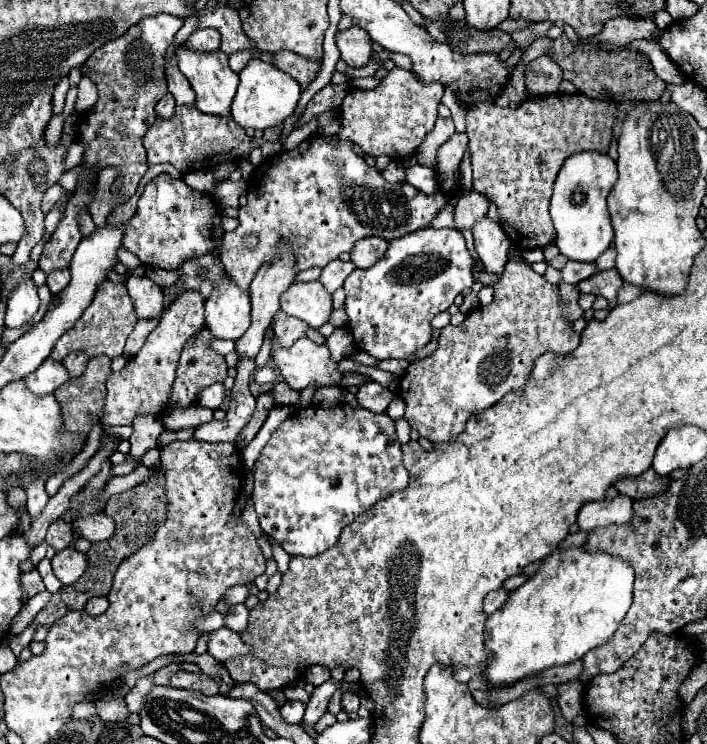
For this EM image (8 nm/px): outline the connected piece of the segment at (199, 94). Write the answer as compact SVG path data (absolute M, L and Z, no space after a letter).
M184 45L178 47L178 69L184 73L184 77L190 81L190 87L196 93L196 109L202 113L218 115L218 117L230 117L230 103L236 95L238 87L238 73L234 73L228 67L228 55L218 51L218 53L196 53L186 49Z

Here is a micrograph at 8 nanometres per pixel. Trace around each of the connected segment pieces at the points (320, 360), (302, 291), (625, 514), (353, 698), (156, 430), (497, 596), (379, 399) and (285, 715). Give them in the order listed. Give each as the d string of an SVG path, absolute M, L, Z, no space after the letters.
M308 337L298 339L290 349L276 349L272 353L272 361L280 369L284 381L296 391L302 391L310 385L314 385L314 387L342 387L342 383L340 383L342 373L338 371L338 363L332 361L328 347L318 345Z
M320 281L292 283L282 295L280 307L286 315L298 317L314 329L328 323L334 311L332 295L322 287Z
M616 495L614 499L590 501L582 505L578 513L578 525L584 531L592 531L596 527L608 525L628 525L634 519L632 513L632 499L624 495Z
M342 693L342 709L346 713L352 713L352 711L358 711L358 705L360 705L360 697L356 693Z
M140 415L134 419L132 427L134 427L134 433L130 437L130 443L132 443L130 457L136 461L142 461L142 455L156 447L164 427L158 415Z
M498 589L498 591L488 593L486 599L484 599L484 613L486 613L486 615L494 613L494 611L506 601L506 597L508 597L508 591L504 591L504 589Z
M368 381L358 389L356 395L360 407L372 411L372 413L386 413L390 401L394 399L394 393L382 385L378 385L376 381Z
M286 701L286 705L280 707L280 717L284 723L302 723L304 715L304 703L300 701Z

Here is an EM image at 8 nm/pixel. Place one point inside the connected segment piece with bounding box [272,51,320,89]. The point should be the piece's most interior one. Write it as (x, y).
(303, 70)

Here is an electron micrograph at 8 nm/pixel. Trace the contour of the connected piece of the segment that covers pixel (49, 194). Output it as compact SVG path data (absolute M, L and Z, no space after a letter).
M52 185L52 187L46 191L44 199L42 199L42 211L48 213L48 211L52 209L52 205L54 205L58 199L62 199L64 195L66 195L66 191L64 191L60 185Z

